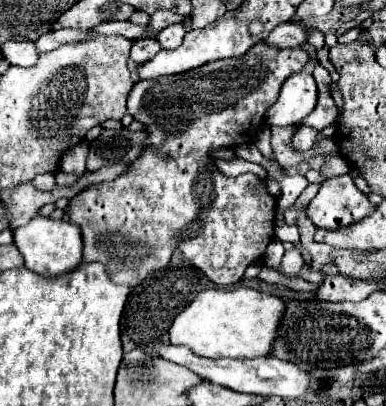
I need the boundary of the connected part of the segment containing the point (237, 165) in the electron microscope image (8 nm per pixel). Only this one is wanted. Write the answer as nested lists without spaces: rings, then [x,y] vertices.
[[[214,158],[216,168],[224,174],[224,176],[240,176],[244,172],[252,172],[258,178],[266,178],[266,170],[262,166],[256,164],[248,164],[242,158],[232,158],[232,160],[222,160],[222,158]]]

